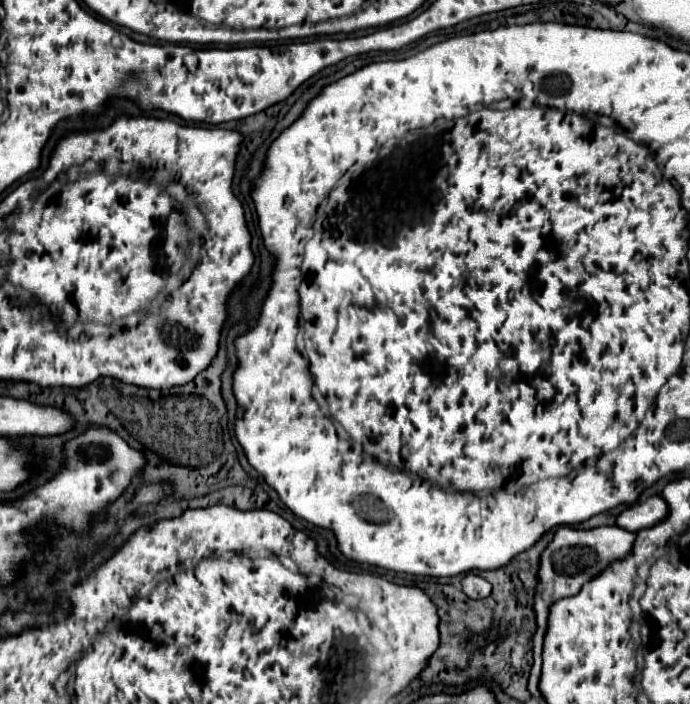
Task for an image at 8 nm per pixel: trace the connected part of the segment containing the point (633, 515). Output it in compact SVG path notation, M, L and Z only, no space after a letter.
M652 496L644 502L636 502L634 506L630 506L628 510L624 510L616 524L630 530L630 532L638 532L644 528L650 528L658 522L662 522L668 516L668 504L664 502L664 498L660 496Z

